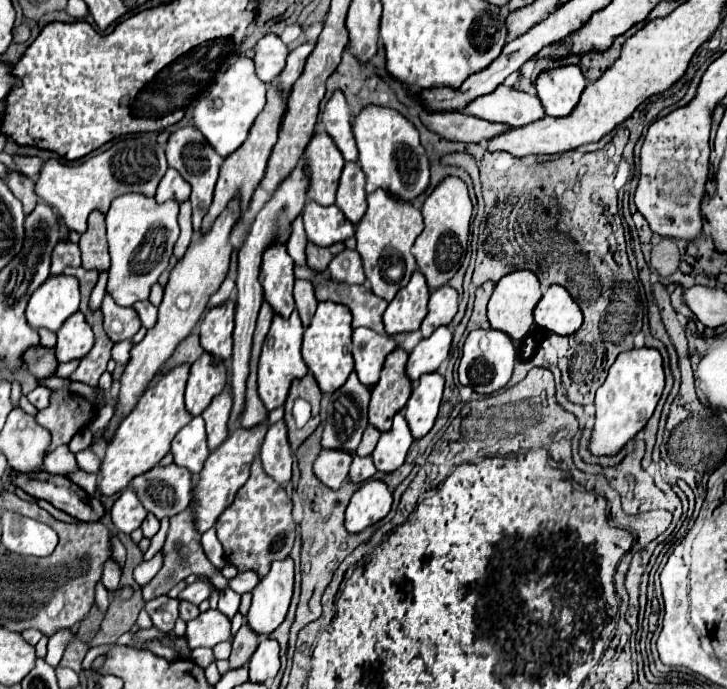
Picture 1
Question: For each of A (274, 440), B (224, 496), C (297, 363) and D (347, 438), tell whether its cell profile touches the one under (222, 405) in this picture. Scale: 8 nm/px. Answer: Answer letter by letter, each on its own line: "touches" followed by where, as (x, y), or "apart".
A: apart
B: touches (220, 443)
C: apart
D: apart

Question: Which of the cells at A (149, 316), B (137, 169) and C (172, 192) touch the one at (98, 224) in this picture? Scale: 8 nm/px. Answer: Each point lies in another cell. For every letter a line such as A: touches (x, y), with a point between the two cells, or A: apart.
A: apart
B: touches (88, 217)
C: apart

